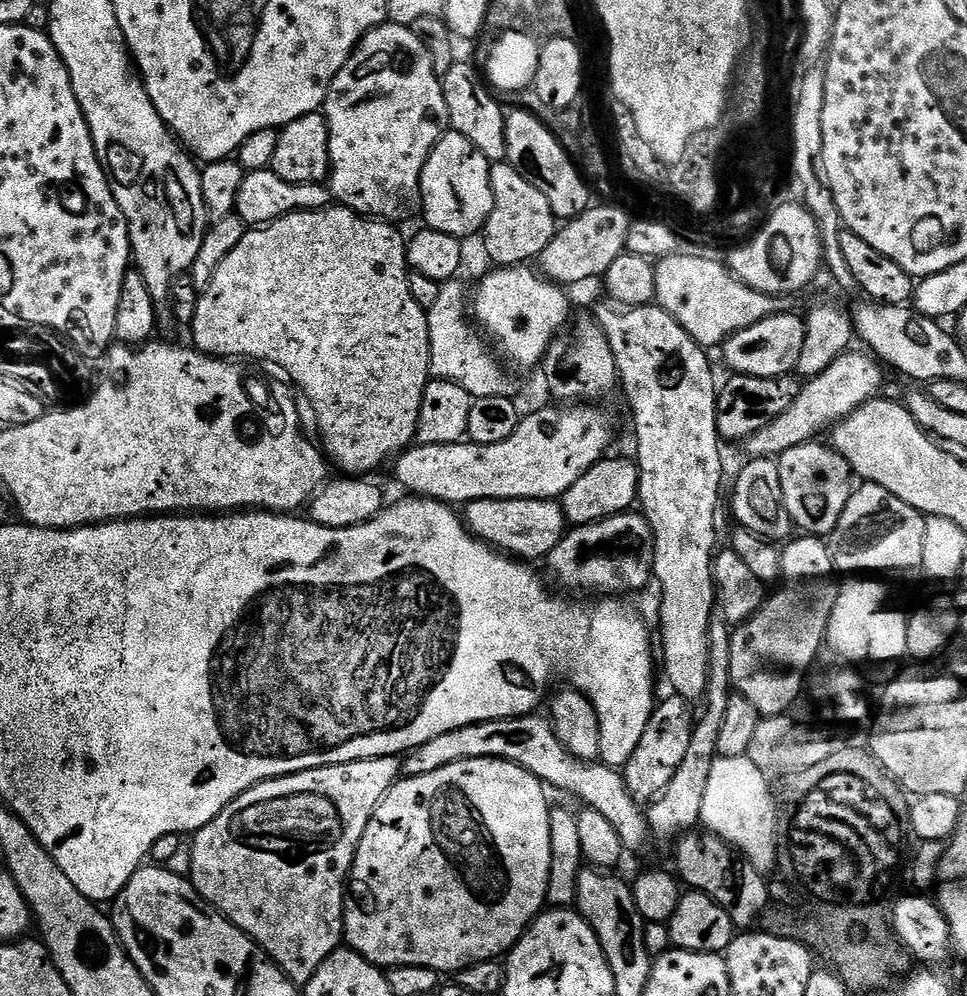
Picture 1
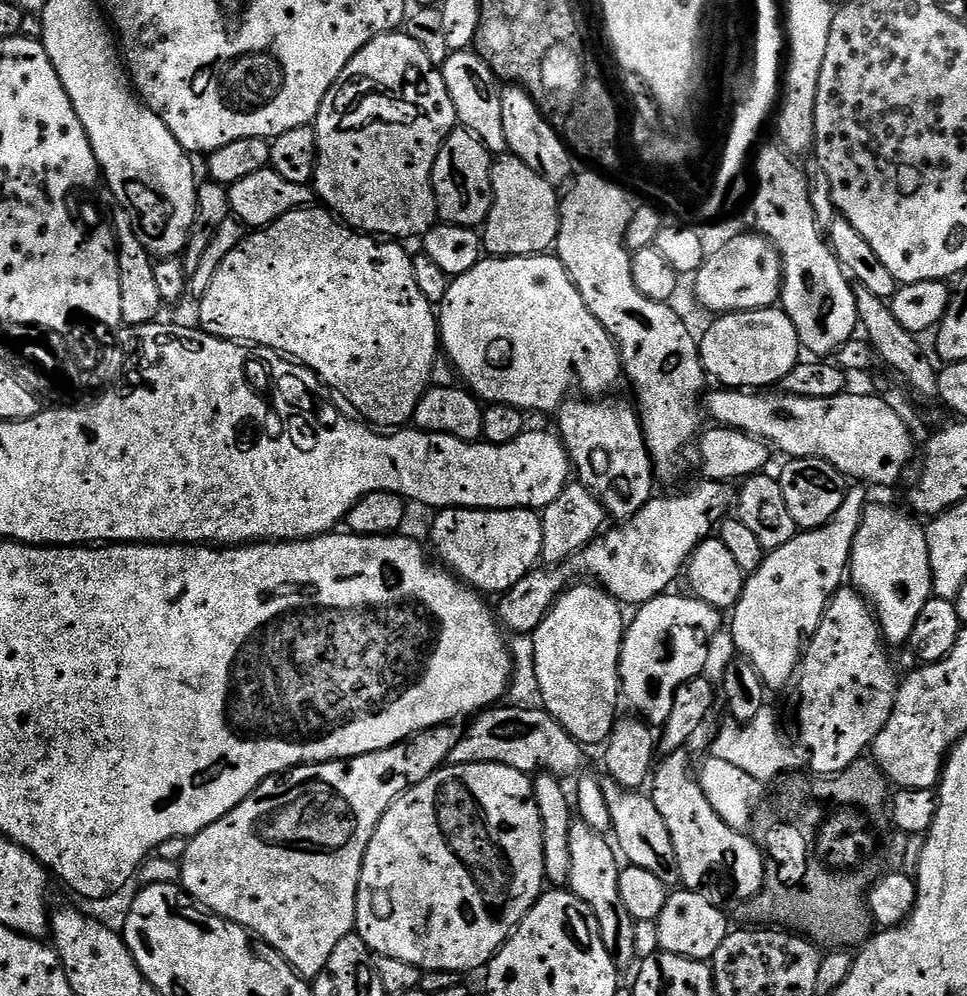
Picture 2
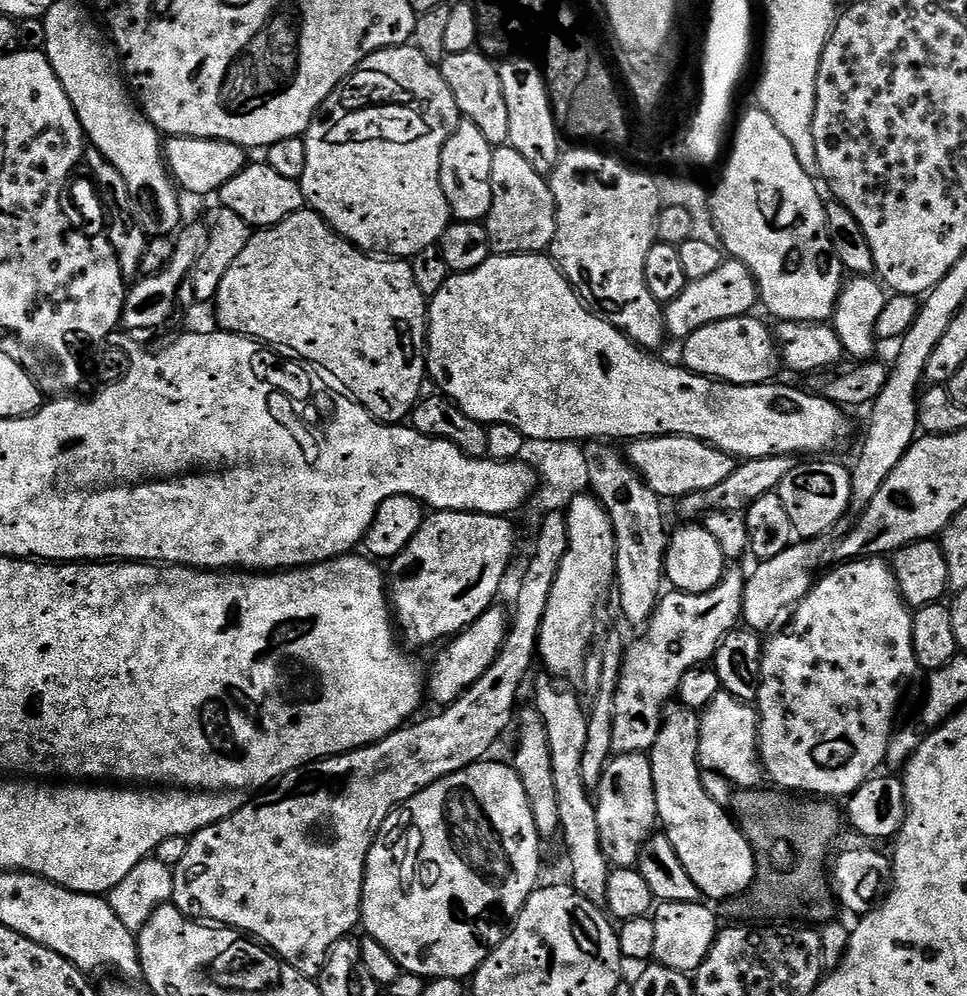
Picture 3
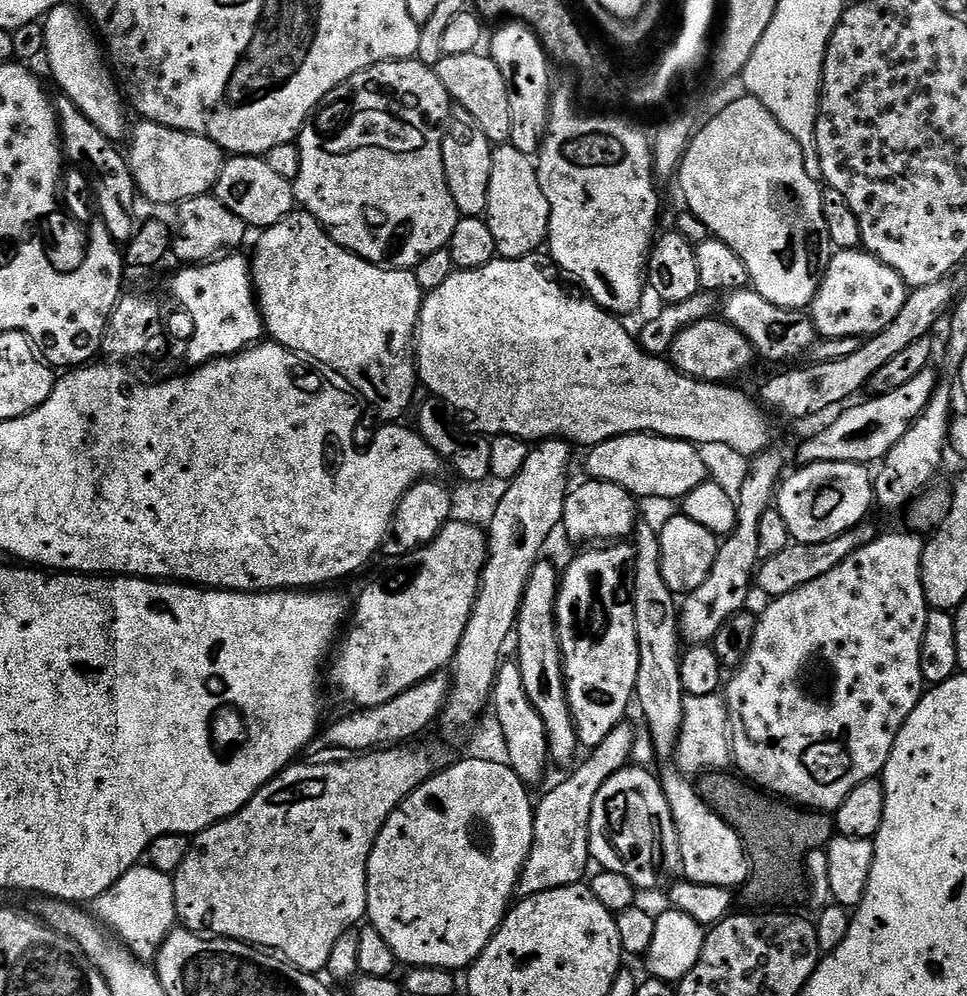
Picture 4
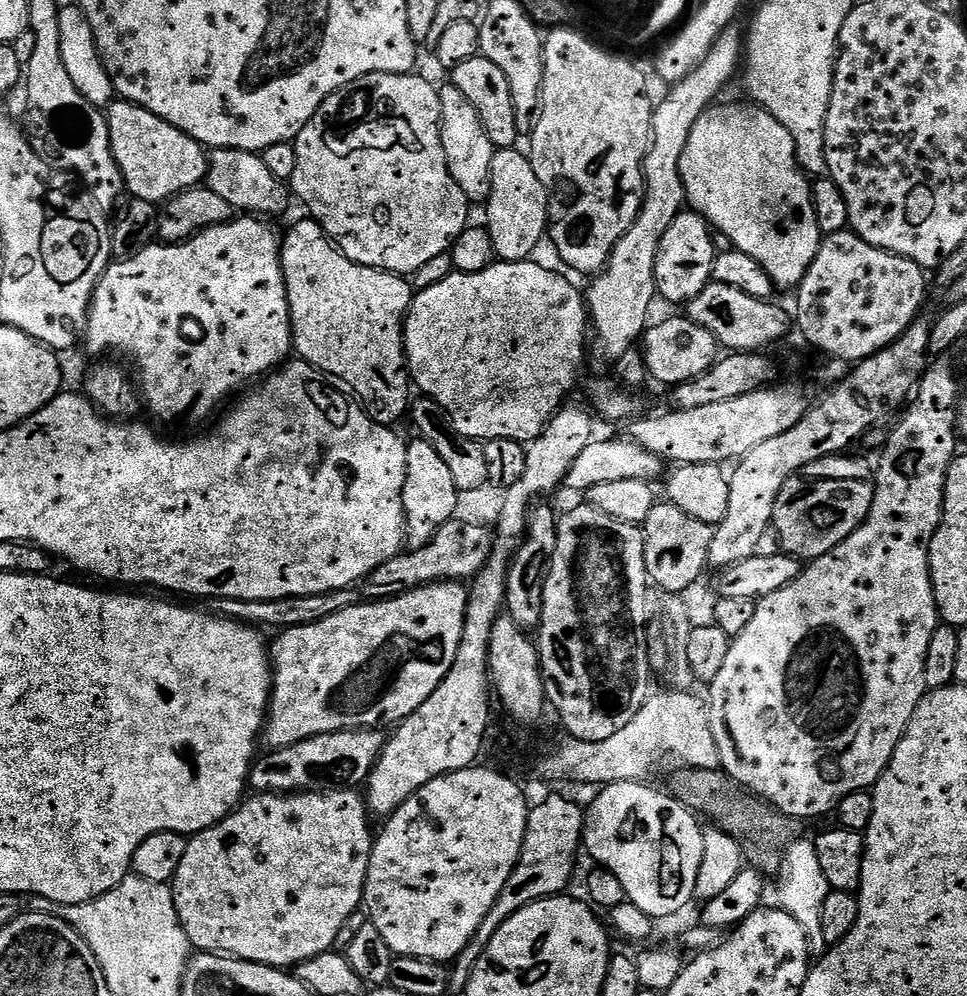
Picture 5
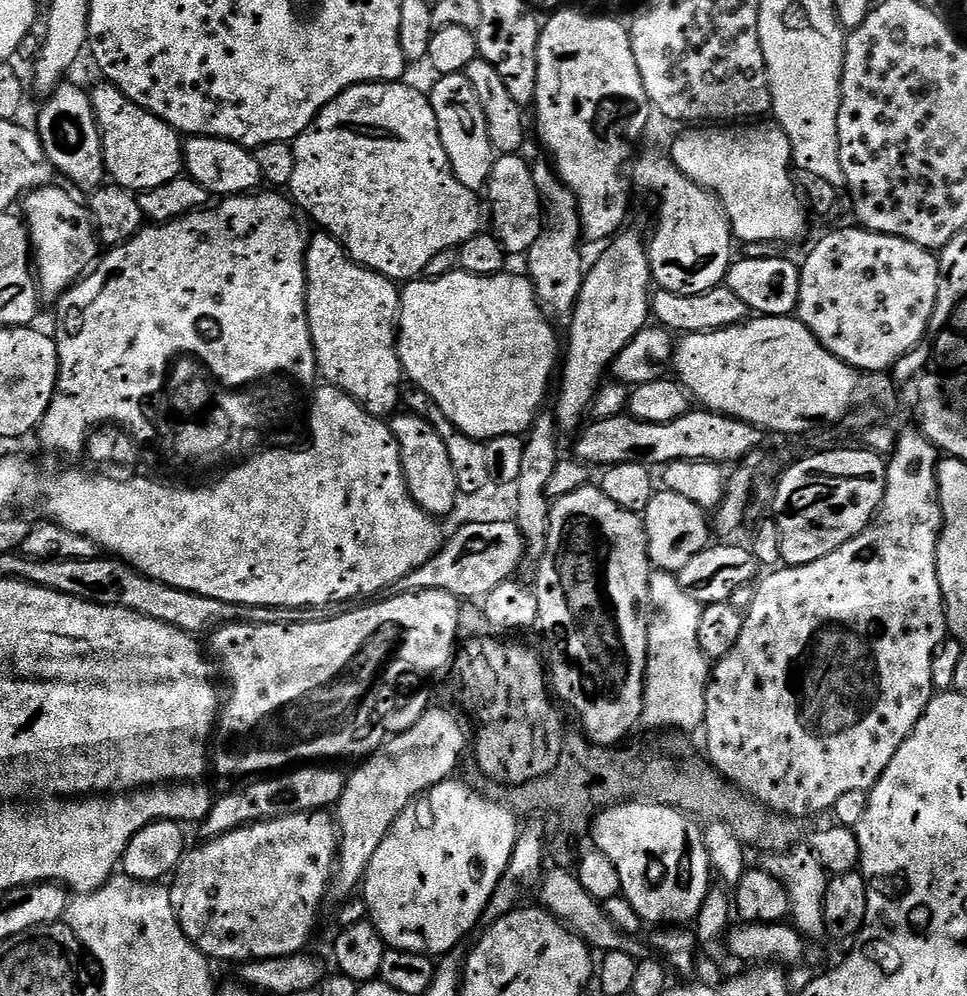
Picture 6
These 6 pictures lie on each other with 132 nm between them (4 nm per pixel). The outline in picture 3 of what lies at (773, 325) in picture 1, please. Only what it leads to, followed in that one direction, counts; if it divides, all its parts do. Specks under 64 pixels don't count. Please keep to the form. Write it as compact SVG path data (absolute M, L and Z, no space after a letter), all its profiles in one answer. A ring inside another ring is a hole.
M749 314L746 316L739 316L738 318L726 318L714 322L710 326L702 326L702 330L694 330L694 334L690 334L688 340L683 341L682 348L684 348L684 360L682 360L683 367L688 371L696 373L698 376L708 376L711 380L722 380L726 384L766 384L777 379L776 371L781 371L782 361L780 358L780 349L776 347L776 338L771 327L767 328L760 320L755 320L755 315Z

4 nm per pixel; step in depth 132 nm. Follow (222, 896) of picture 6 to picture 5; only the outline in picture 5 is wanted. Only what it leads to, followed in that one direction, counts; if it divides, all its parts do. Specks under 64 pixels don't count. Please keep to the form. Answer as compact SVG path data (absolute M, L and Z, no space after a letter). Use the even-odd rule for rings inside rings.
M329 788L314 792L293 792L291 794L256 794L253 800L245 799L225 820L195 833L186 846L182 863L170 881L176 913L182 930L186 930L188 943L200 952L215 952L235 956L238 960L249 960L255 964L265 964L281 970L291 969L318 954L329 951L338 938L338 930L346 923L346 918L354 914L364 902L364 883L368 877L368 867L372 857L374 828L368 825L370 813L363 795L350 788Z

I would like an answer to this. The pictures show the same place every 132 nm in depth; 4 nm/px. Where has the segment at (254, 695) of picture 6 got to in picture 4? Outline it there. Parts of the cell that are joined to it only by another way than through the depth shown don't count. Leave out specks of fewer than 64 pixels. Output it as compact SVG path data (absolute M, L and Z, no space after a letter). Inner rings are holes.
M451 519L430 544L419 549L419 556L420 569L400 572L396 580L388 580L385 584L372 584L357 598L356 604L354 600L354 611L339 645L340 661L336 664L336 680L345 698L353 700L357 709L373 708L390 702L390 698L398 698L398 694L415 688L431 676L443 673L444 667L447 664L449 667L456 659L456 651L462 642L466 622L480 589L480 575L488 561L485 529Z

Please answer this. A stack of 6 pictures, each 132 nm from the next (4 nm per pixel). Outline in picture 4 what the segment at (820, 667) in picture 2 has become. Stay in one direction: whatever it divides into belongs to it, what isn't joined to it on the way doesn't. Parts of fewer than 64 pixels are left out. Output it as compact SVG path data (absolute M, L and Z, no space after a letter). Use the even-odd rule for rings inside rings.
M903 531L888 532L885 536L884 533L877 535L876 539L863 544L854 554L850 554L842 563L834 566L830 574L822 574L822 578L814 578L814 582L806 582L806 586L790 594L775 597L769 603L772 605L764 613L759 613L750 654L746 654L744 663L731 673L727 681L726 703L734 713L735 719L737 716L741 726L744 727L744 736L736 734L732 738L735 767L740 767L738 772L741 777L747 778L755 787L773 797L783 798L793 805L803 806L808 810L839 808L846 794L854 790L854 786L879 777L883 773L898 730L902 730L906 718L910 718L914 706L918 706L920 697L926 691L922 678L922 634L926 634L926 618L930 609L920 573L920 559L924 553L925 541L911 531Z

